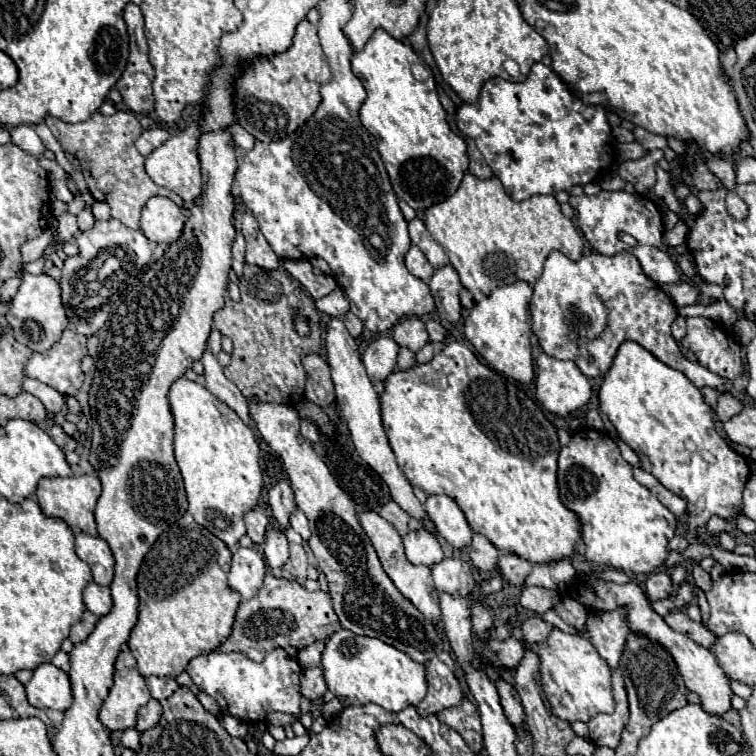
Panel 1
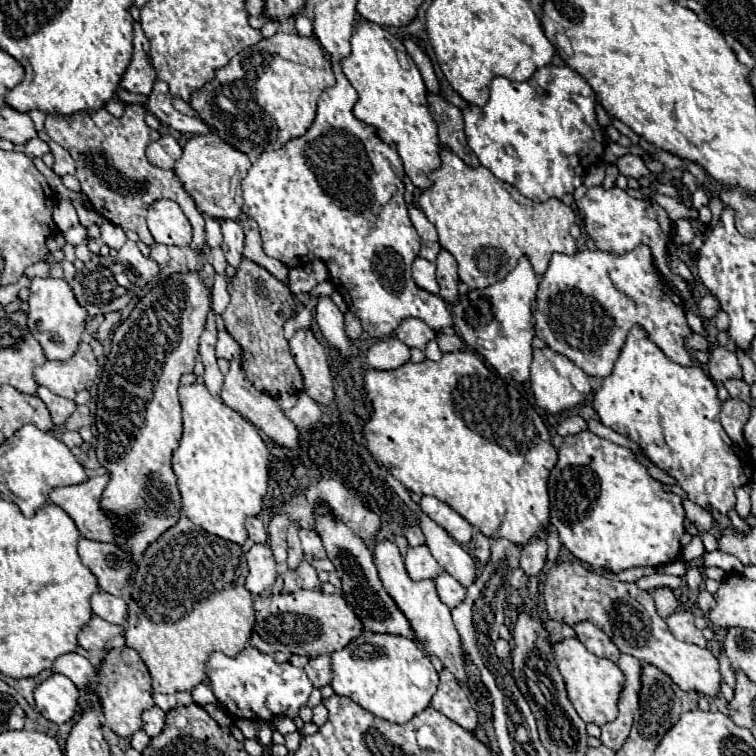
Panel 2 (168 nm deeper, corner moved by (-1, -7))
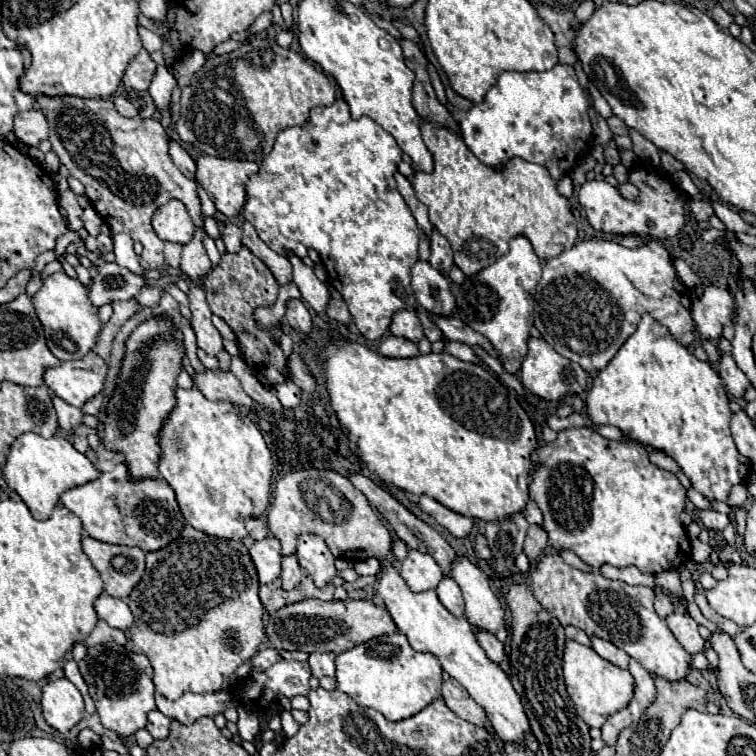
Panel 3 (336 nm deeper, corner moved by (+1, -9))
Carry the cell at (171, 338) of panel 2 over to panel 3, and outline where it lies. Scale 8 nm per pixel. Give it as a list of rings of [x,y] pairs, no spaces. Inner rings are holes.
[[[148,320],[128,336],[124,344],[124,360],[118,372],[116,388],[106,406],[104,448],[120,452],[128,468],[130,480],[156,480],[160,448],[160,428],[176,406],[176,378],[184,368],[184,344],[172,336],[172,320]]]

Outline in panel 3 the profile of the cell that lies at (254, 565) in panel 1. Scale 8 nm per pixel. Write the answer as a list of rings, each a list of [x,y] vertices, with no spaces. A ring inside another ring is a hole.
[[[274,536],[256,540],[250,548],[250,556],[256,566],[260,584],[268,584],[280,576],[280,542]]]

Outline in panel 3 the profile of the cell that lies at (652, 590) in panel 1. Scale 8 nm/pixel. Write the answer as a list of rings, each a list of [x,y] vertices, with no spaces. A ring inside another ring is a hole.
[[[660,590],[656,592],[654,608],[656,608],[656,614],[658,614],[660,618],[666,618],[668,614],[672,614],[672,612],[674,612],[674,606],[672,606],[672,602],[670,602],[668,594],[666,594],[666,592],[660,592]]]

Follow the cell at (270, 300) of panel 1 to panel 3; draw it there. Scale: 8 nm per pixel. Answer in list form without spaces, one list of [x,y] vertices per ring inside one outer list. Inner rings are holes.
[[[242,248],[236,254],[224,254],[222,264],[216,266],[206,278],[206,300],[210,304],[210,310],[220,316],[236,334],[236,342],[240,348],[240,354],[244,362],[250,366],[252,374],[264,384],[264,386],[276,386],[286,380],[290,380],[288,374],[288,360],[282,354],[280,344],[270,334],[272,328],[260,328],[252,316],[252,312],[260,306],[270,308],[278,298],[278,284],[272,272],[266,268],[266,264],[256,258],[248,248]]]

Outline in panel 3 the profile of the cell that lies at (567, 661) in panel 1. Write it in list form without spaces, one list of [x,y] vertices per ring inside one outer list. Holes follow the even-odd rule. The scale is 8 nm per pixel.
[[[574,640],[566,642],[564,648],[564,682],[566,690],[576,706],[576,714],[590,726],[590,728],[602,728],[602,724],[618,710],[626,708],[632,700],[634,690],[634,678],[628,670],[622,670],[604,658],[600,658],[590,646],[582,646]]]

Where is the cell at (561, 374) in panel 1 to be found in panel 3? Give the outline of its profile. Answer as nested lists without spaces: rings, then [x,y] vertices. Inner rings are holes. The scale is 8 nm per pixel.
[[[530,338],[528,340],[528,356],[522,362],[520,382],[532,394],[536,394],[536,396],[540,396],[544,400],[556,402],[556,400],[560,400],[566,394],[582,394],[586,390],[586,380],[588,380],[586,372],[578,364],[574,364],[568,358],[560,356],[546,340],[542,340],[542,338],[538,338],[538,340]]]

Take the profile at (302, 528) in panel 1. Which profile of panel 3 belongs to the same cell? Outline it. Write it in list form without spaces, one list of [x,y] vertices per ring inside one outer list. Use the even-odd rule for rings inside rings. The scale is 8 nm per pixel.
[[[316,534],[300,536],[296,556],[298,556],[300,566],[314,578],[314,584],[318,588],[328,584],[336,576],[334,556],[320,536]]]

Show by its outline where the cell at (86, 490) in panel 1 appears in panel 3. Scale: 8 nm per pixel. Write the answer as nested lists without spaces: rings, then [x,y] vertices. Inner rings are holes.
[[[118,464],[112,472],[100,474],[100,478],[92,482],[66,490],[60,496],[60,504],[82,520],[84,530],[94,540],[108,544],[138,546],[144,552],[164,548],[184,528],[184,520],[176,504],[174,490],[164,480],[132,482],[126,474],[124,464]]]

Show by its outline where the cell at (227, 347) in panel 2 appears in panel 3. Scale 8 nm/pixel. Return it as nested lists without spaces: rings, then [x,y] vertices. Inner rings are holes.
[[[194,386],[190,390],[176,390],[176,408],[168,416],[160,432],[162,458],[158,462],[160,476],[176,492],[176,500],[184,520],[210,536],[242,540],[246,536],[244,520],[262,516],[270,506],[270,480],[272,480],[272,456],[258,432],[258,428],[240,416],[238,408],[230,402],[210,402]]]

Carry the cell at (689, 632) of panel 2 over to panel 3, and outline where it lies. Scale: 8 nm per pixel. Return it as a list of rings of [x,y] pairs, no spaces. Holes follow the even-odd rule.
[[[674,612],[666,618],[668,628],[672,630],[672,634],[676,636],[676,640],[684,646],[686,652],[696,654],[696,652],[704,652],[704,640],[698,634],[698,624],[684,612]]]

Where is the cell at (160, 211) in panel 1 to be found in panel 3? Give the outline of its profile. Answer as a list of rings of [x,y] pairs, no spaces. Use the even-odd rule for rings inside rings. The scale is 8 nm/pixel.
[[[170,200],[152,216],[152,228],[160,240],[188,244],[194,236],[194,224],[180,200]]]

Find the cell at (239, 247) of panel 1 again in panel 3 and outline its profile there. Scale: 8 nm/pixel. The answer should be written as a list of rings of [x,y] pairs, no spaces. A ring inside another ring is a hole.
[[[228,222],[226,228],[222,230],[222,240],[224,240],[226,250],[234,254],[234,252],[238,252],[242,248],[242,230],[236,224]]]

